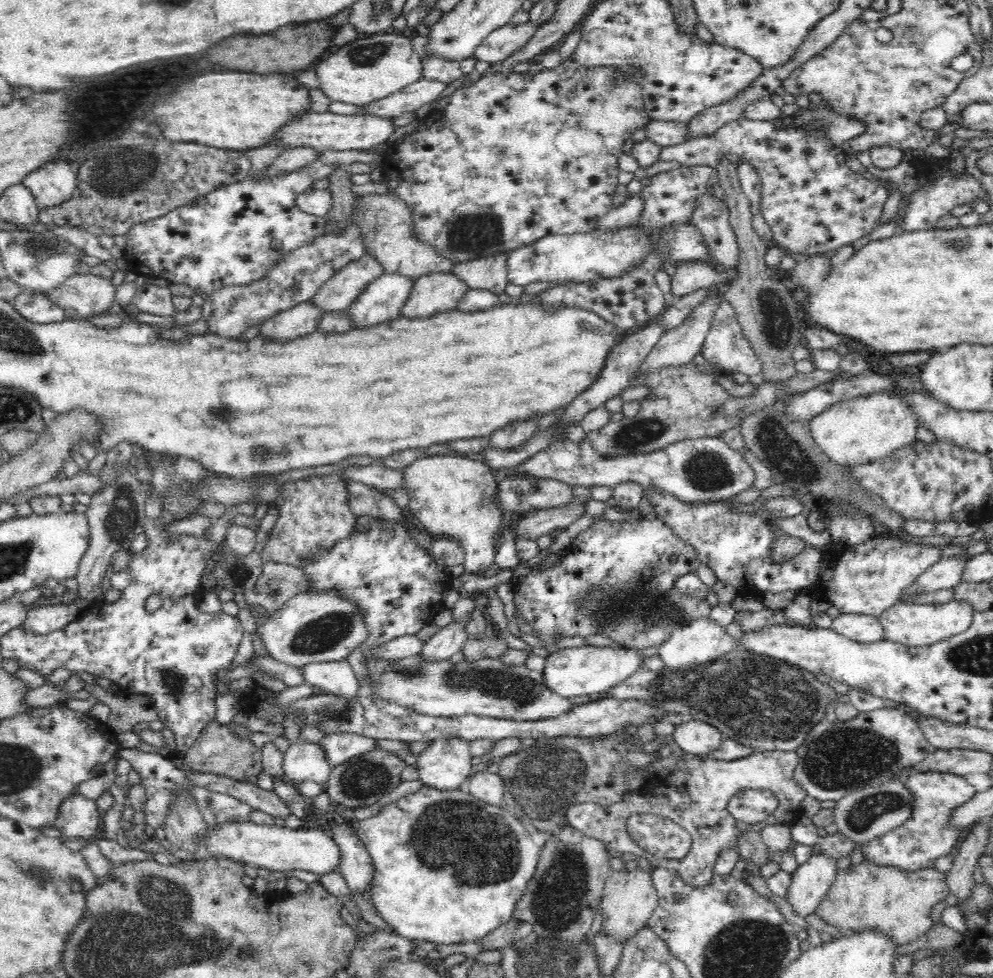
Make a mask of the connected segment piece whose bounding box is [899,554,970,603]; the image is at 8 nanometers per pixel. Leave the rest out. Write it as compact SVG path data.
M967 554L947 558L941 556L936 564L924 570L916 578L914 584L904 588L899 602L904 603L904 600L912 598L914 594L918 596L918 594L928 594L928 592L938 592L938 590L955 589L962 580L962 572L964 572L964 566L969 558L970 556Z

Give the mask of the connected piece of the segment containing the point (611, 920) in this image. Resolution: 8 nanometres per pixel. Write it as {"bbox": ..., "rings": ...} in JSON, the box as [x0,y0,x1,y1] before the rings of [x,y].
{"bbox":[600,866,659,944],"rings":[[[638,866],[635,870],[613,871],[605,884],[600,906],[603,916],[601,928],[604,933],[616,938],[621,944],[632,938],[642,927],[647,926],[648,917],[652,916],[659,903],[658,893],[652,882],[653,869],[654,867],[644,870]]]}

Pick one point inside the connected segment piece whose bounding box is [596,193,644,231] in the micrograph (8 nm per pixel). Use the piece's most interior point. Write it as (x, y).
(628, 213)

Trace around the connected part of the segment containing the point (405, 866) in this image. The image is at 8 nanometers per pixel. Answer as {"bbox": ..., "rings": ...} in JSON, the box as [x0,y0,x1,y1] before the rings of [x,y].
{"bbox":[353,785,541,945],"rings":[[[424,785],[420,790],[407,794],[404,798],[396,800],[396,802],[388,802],[377,815],[361,821],[354,821],[353,824],[358,837],[360,837],[360,840],[370,853],[374,865],[374,874],[367,897],[370,899],[373,907],[379,912],[379,915],[393,928],[393,932],[410,941],[427,941],[442,945],[454,945],[482,940],[484,936],[488,936],[489,932],[492,932],[492,930],[508,922],[513,917],[517,900],[520,900],[525,888],[536,872],[541,852],[540,847],[530,837],[528,827],[522,823],[522,820],[514,811],[500,806],[492,806],[472,796],[470,793],[460,791],[459,788],[442,790]]]}

